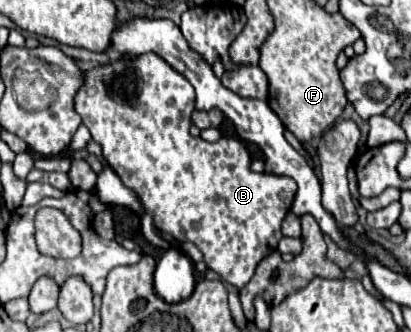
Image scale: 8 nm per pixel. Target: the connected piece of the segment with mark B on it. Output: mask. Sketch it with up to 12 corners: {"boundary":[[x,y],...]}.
{"boundary":[[157,54],[87,70],[75,110],[155,228],[241,290],[289,176],[189,128]]}

